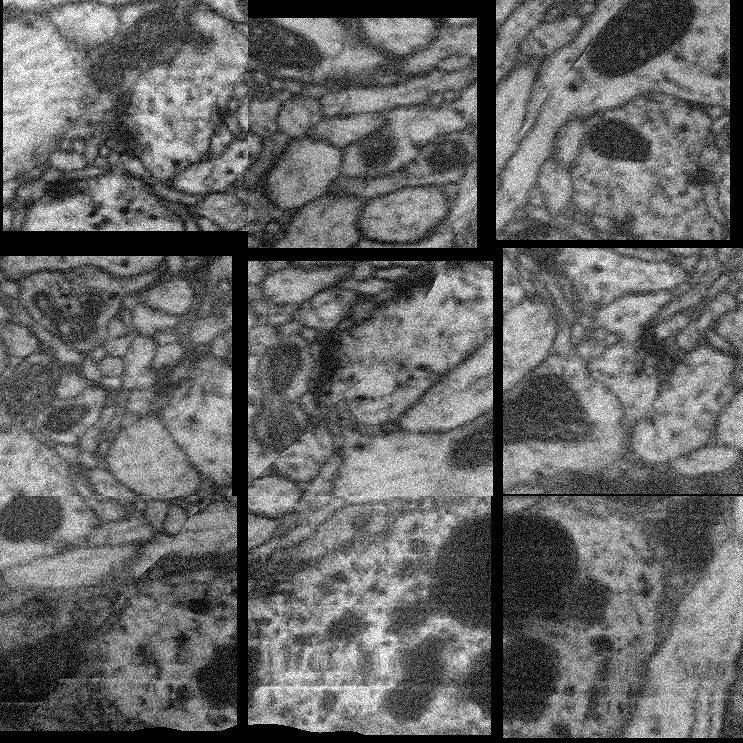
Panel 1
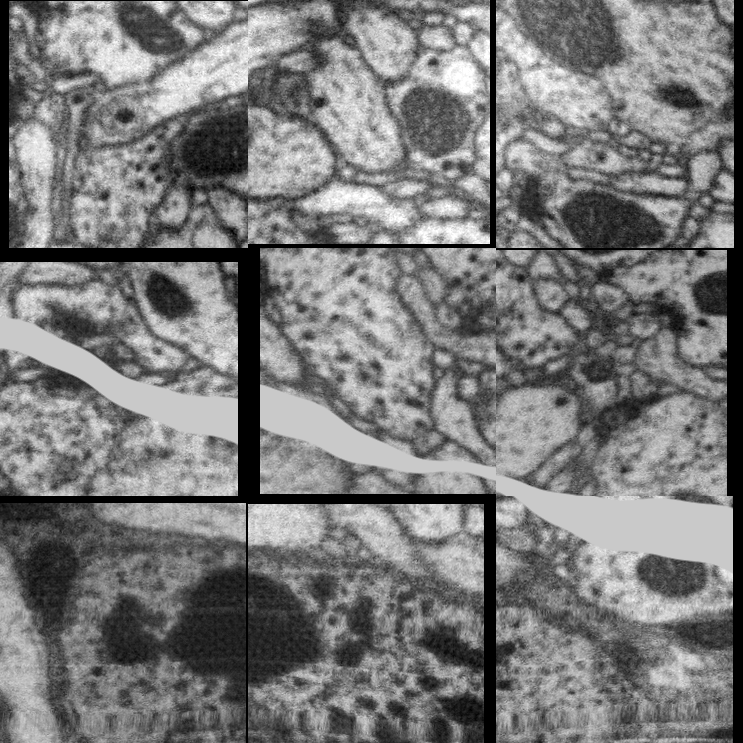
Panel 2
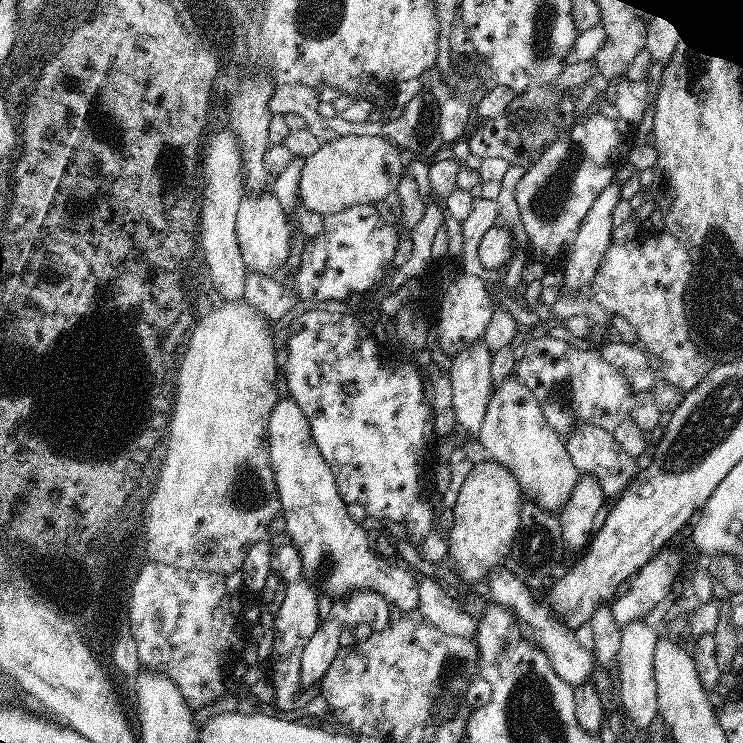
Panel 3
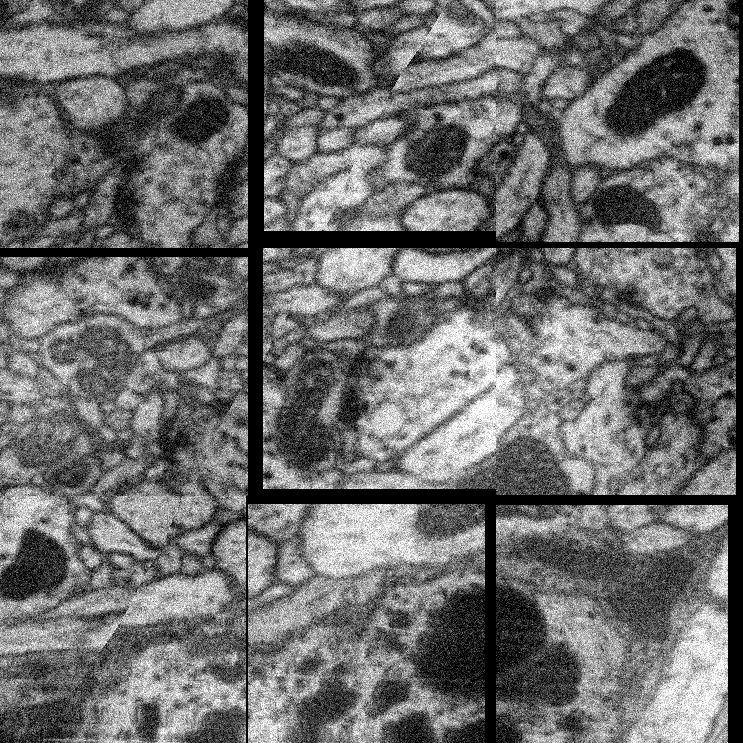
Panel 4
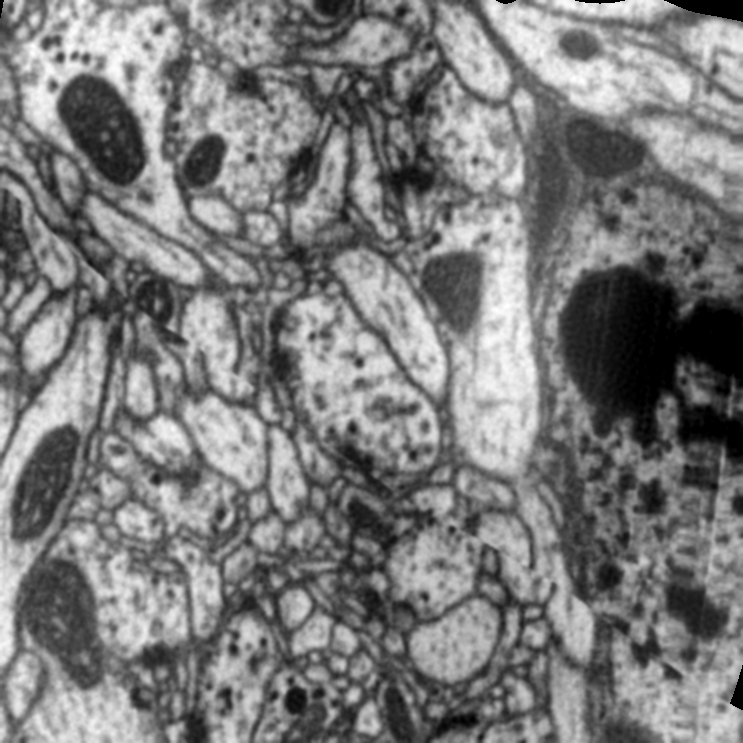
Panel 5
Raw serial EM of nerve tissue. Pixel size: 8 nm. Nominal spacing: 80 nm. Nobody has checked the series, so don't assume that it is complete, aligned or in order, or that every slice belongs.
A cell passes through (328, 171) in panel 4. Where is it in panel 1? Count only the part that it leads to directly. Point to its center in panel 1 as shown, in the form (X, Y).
(342, 132)

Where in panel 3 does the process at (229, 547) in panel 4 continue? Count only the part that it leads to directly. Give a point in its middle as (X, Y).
(262, 231)

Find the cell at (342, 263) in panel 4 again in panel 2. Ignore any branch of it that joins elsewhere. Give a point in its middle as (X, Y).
(344, 99)

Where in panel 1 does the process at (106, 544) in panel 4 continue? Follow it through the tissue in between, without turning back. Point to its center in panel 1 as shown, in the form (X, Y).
(114, 493)

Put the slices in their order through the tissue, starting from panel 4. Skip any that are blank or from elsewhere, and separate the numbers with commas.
4, 1, 5, 3, 2

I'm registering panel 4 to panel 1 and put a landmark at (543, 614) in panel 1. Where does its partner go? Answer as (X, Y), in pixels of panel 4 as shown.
(510, 687)

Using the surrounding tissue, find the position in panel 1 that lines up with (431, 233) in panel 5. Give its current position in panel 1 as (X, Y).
(594, 377)

